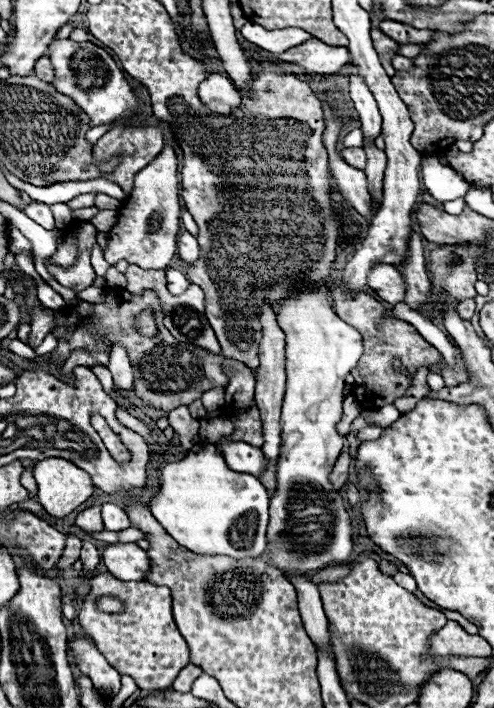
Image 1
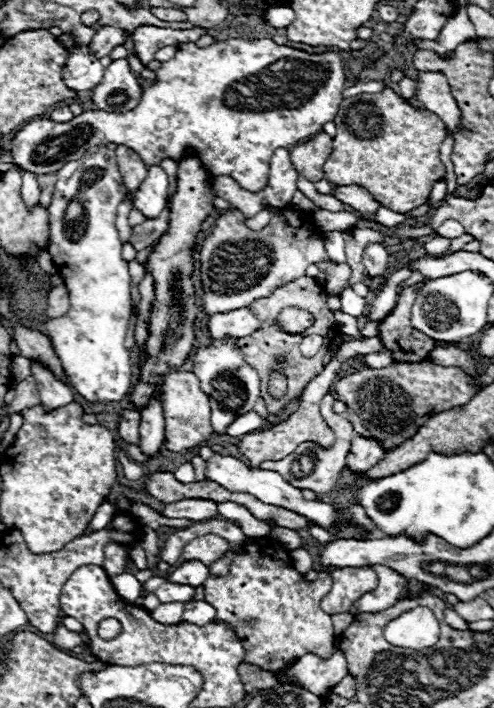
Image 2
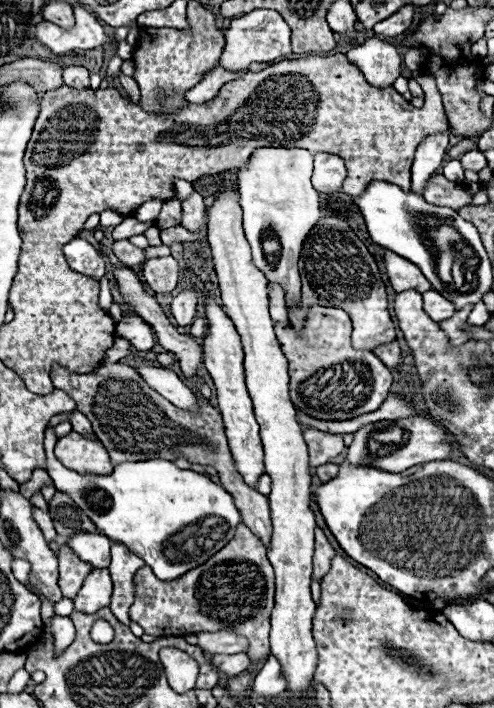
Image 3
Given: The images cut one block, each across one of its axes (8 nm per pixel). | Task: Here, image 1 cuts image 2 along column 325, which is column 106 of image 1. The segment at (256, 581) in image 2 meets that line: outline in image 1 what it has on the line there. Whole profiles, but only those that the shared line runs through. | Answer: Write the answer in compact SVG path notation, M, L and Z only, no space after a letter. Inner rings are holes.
M96 574L90 580L90 594L86 596L78 622L84 634L96 644L96 648L120 670L136 680L142 692L164 690L172 684L172 678L190 662L190 652L184 638L178 634L176 622L172 618L172 596L170 588L156 586L150 582L120 582L112 574ZM102 596L112 596L124 604L124 612L110 614L98 610L96 602Z

